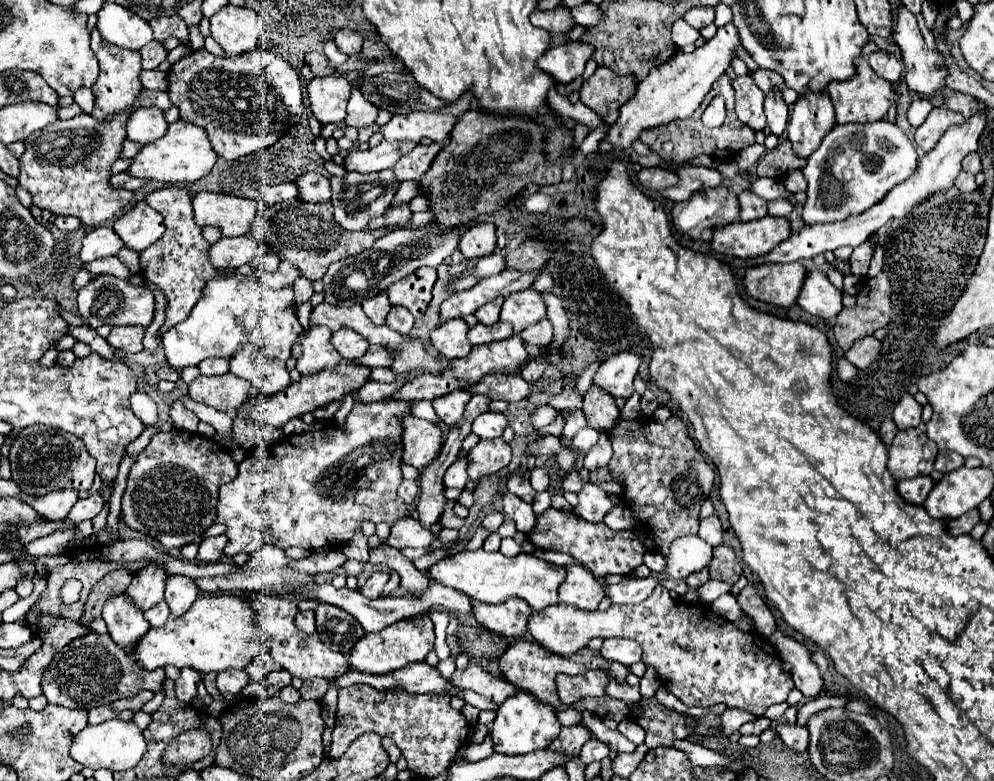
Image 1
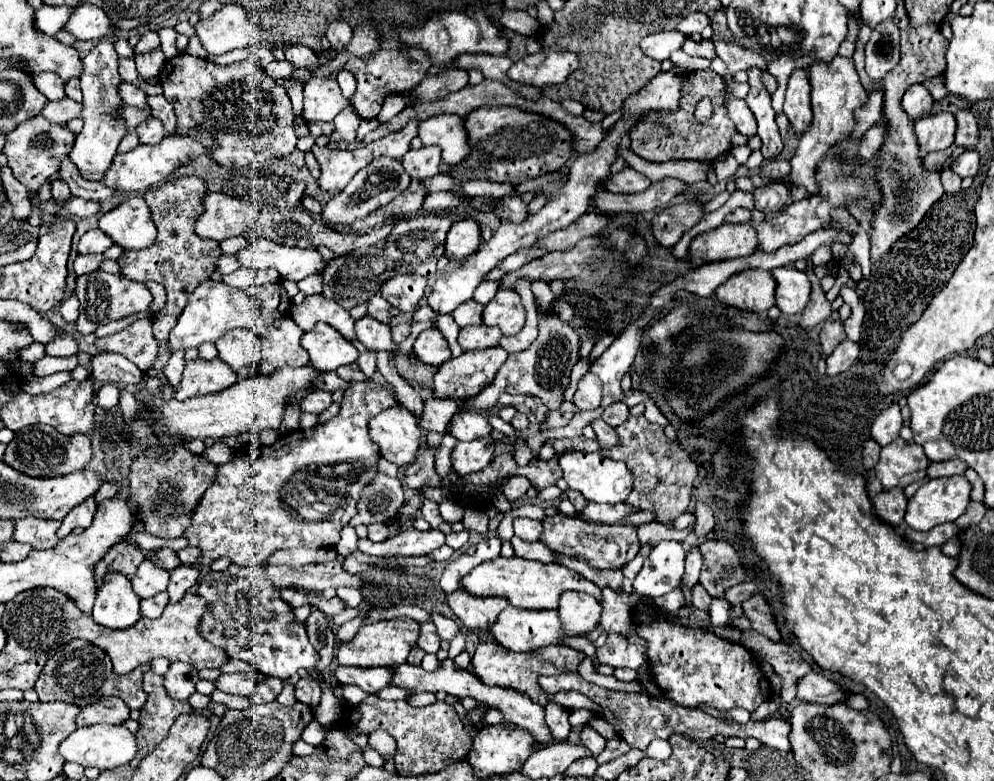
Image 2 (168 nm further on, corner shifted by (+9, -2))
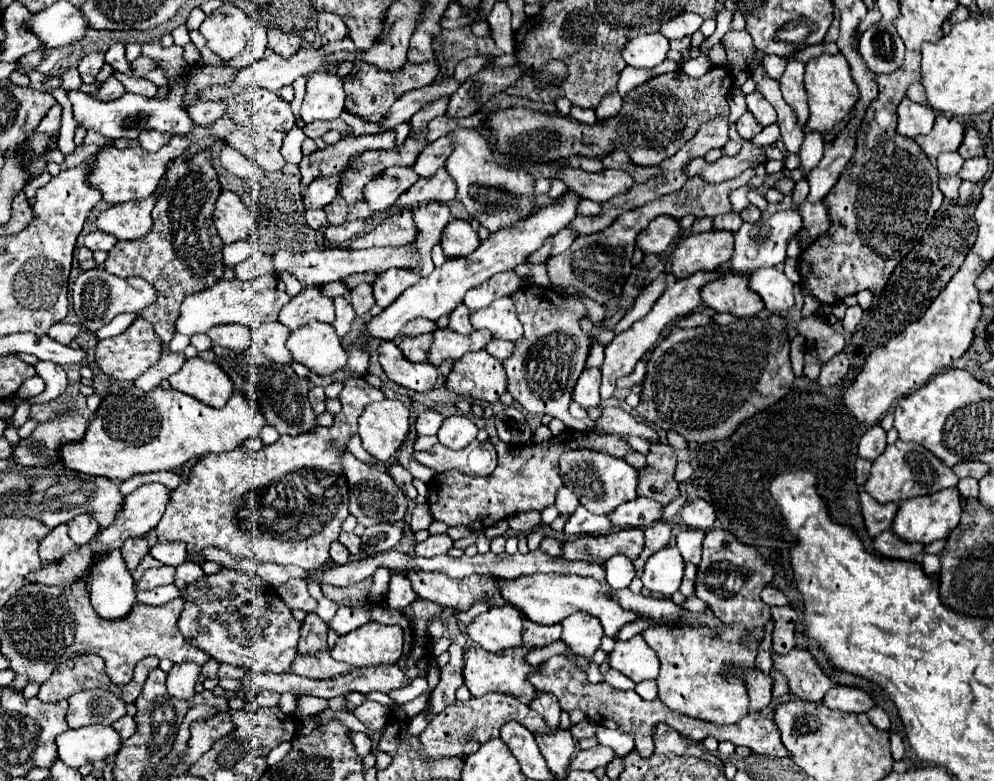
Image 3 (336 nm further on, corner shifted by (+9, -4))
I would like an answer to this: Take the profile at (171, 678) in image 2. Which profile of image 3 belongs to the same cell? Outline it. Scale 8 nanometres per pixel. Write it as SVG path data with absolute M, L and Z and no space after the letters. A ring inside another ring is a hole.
M184 662L184 664L174 664L172 670L168 672L168 680L166 680L166 688L174 698L180 700L188 700L196 694L194 686L198 682L200 676L200 666L192 664L192 662Z

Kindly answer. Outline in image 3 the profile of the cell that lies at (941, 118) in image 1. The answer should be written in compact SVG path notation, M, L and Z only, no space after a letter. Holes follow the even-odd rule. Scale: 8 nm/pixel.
M936 116L934 128L926 136L918 136L916 144L928 158L936 158L942 152L956 152L964 138L964 126L956 118Z

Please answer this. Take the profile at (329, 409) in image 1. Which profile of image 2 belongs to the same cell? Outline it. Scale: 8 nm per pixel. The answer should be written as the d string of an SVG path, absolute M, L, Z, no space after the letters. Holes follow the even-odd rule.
M314 390L314 394L308 394L304 398L304 402L300 404L300 410L302 412L310 412L310 414L322 414L330 404L332 404L330 392L326 392L326 390Z

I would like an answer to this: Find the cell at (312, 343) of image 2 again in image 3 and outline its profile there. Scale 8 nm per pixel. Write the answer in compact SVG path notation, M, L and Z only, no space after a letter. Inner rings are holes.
M312 322L292 330L288 336L292 358L316 374L332 374L344 368L346 350L340 344L334 326Z

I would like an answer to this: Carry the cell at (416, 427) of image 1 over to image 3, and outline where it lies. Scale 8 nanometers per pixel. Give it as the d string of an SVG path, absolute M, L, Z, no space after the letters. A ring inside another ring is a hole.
M400 400L368 404L358 420L364 450L378 462L390 462L410 430L410 412Z

